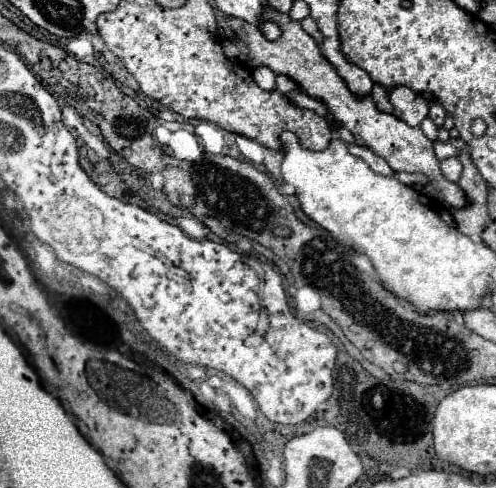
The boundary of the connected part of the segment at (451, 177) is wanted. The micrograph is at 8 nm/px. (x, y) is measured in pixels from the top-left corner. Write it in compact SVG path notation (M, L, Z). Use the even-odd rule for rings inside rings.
M458 157L442 159L442 161L440 161L440 169L442 169L444 177L446 177L448 181L452 181L452 183L456 183L456 181L460 179L460 175L462 175L462 163L460 163Z

